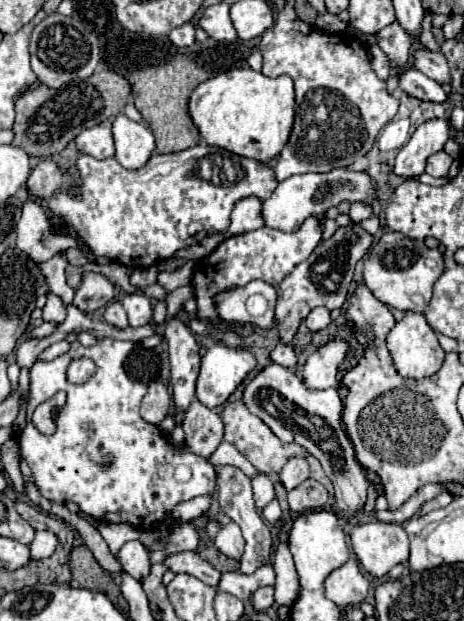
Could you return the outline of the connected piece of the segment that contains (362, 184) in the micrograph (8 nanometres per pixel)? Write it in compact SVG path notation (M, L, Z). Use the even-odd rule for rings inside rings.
M334 168L326 174L300 174L290 176L278 184L270 200L262 202L262 216L266 226L278 228L282 232L296 232L308 216L324 216L328 208L340 202L362 202L372 206L376 200L376 182L368 172L356 172L348 168Z

